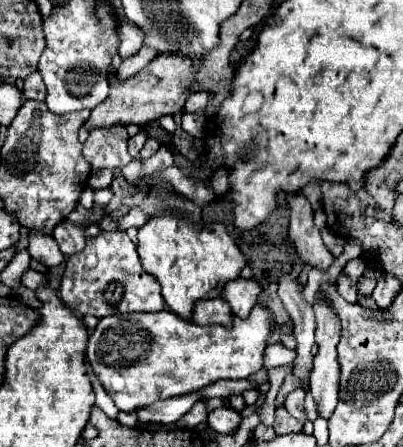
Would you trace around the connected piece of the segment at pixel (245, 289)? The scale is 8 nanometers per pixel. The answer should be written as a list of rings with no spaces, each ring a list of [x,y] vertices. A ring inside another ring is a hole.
[[[233,280],[225,286],[223,298],[231,304],[233,314],[239,318],[247,318],[251,308],[259,304],[259,294],[261,294],[261,284],[255,280]]]

